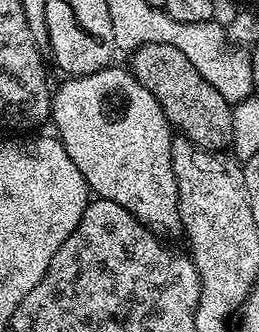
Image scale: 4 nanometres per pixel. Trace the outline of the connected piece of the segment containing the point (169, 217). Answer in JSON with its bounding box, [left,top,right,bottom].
[51,66,181,238]

